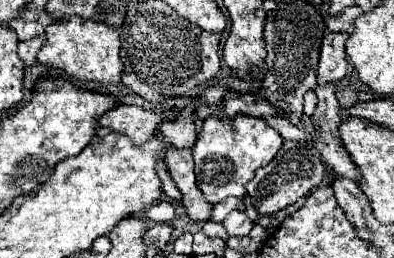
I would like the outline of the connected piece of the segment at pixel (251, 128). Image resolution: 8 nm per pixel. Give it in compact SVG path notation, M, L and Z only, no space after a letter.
M235 115L229 123L223 123L219 117L205 119L197 143L193 145L197 187L211 205L227 197L243 197L247 181L255 177L259 167L267 165L277 155L281 145L283 139L267 125L265 119L251 115Z

